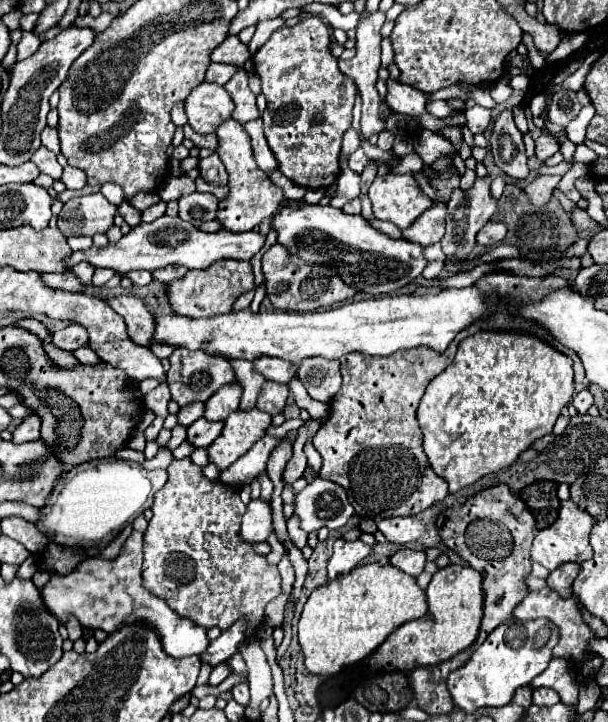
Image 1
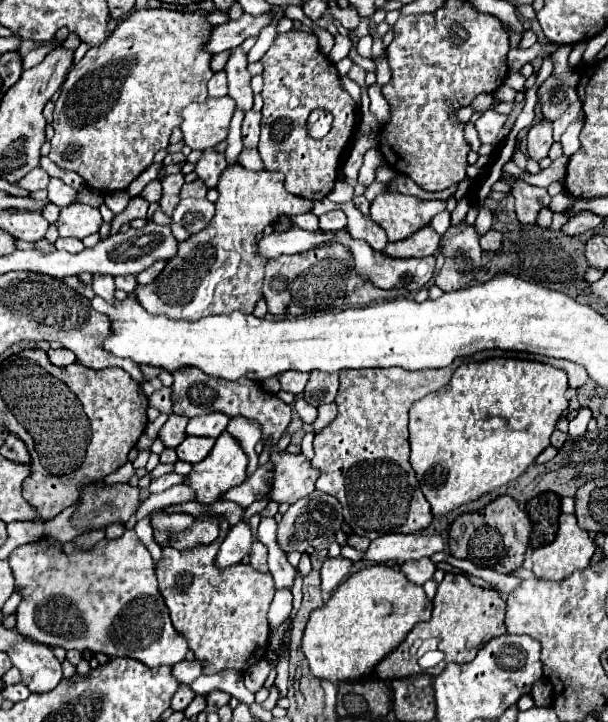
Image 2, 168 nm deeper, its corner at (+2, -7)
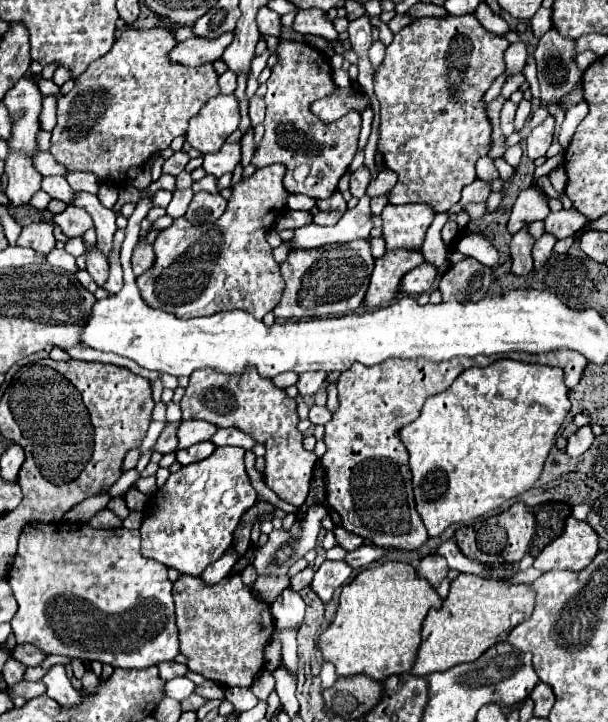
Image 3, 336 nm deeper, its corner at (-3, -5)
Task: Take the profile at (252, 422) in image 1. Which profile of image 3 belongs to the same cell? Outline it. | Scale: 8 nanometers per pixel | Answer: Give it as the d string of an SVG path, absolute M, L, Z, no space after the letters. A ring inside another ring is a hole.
M221 446L207 460L171 474L167 484L149 500L151 510L145 512L141 524L141 554L173 566L181 574L199 576L233 544L239 518L255 500L257 492L245 472L245 450Z

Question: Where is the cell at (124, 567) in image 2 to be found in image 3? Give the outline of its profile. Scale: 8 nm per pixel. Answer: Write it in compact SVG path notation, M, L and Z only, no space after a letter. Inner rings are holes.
M31 522L19 536L9 584L19 604L11 620L17 644L35 644L47 656L61 654L81 658L83 662L99 660L113 668L137 670L169 662L179 654L179 630L175 626L171 598L173 582L167 578L167 568L161 562L141 556L139 530L93 530L87 524Z

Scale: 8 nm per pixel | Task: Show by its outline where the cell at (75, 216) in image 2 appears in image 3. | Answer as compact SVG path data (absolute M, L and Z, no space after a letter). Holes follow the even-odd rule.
M67 206L65 212L57 214L53 220L61 226L63 234L65 234L65 232L71 232L71 234L65 234L67 238L83 236L89 228L93 228L91 216L89 216L83 208L77 208L77 206ZM73 232L81 232L81 234L73 234Z

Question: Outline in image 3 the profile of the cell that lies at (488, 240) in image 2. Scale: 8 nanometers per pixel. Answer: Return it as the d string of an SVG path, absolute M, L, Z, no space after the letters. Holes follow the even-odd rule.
M533 184L517 196L517 202L513 206L513 212L511 212L511 218L507 224L507 232L515 234L525 224L535 222L535 220L545 220L547 216L549 216L547 198L543 196L541 188L537 184Z

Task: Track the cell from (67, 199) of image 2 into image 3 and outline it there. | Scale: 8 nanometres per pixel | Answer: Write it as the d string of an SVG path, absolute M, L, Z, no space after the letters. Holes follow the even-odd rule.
M75 192L71 204L81 206L91 214L91 218L95 222L95 230L97 230L97 246L103 250L105 256L109 256L111 240L113 240L113 234L117 230L117 226L115 226L117 214L113 210L105 208L99 202L99 198L95 194L89 194L89 192Z

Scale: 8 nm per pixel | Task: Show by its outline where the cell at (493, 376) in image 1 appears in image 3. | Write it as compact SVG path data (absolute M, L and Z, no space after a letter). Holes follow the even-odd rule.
M497 360L485 368L469 368L455 378L449 390L427 398L419 418L401 428L399 438L409 450L417 510L429 536L439 536L453 522L465 522L489 514L505 500L535 484L571 408L563 374L561 368L515 360Z

